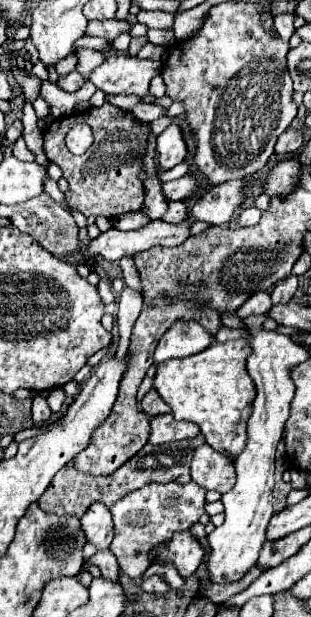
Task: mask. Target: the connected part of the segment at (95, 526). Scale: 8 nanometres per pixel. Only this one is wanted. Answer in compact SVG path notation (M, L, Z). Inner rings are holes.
M93 504L87 514L81 518L85 538L97 550L107 550L113 540L113 522L111 512L103 504Z

